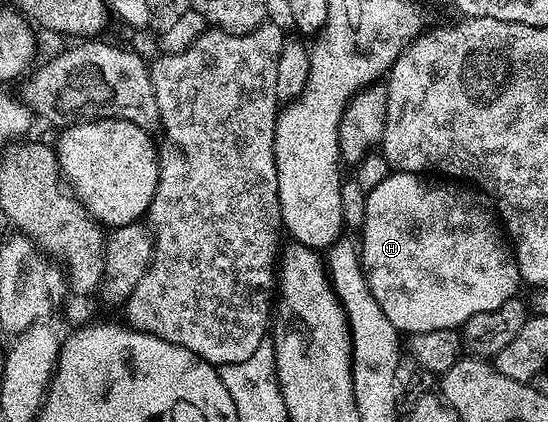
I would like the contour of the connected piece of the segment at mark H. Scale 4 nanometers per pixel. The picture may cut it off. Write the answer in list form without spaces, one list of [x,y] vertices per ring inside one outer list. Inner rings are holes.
[[[390,173],[373,191],[366,193],[366,218],[359,229],[359,257],[369,291],[375,300],[379,300],[383,316],[391,320],[397,331],[409,336],[433,329],[464,327],[471,316],[491,312],[514,297],[518,293],[517,285],[523,282],[521,269],[499,225],[498,215],[490,207],[489,211],[472,194],[474,191],[464,185],[437,180],[441,182],[428,186],[425,180],[416,174]]]

